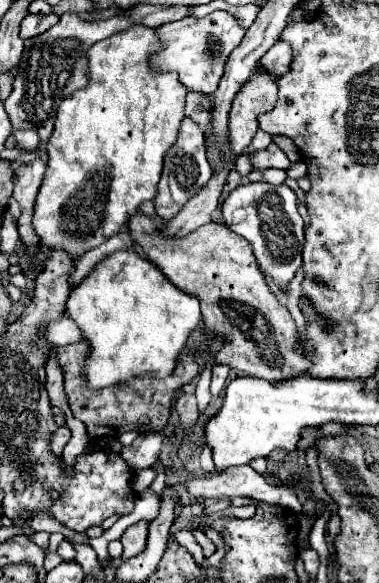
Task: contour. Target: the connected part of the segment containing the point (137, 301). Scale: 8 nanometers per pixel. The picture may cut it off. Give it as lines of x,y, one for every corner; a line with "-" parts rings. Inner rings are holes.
128,249
110,253
70,291
66,313
78,323
92,349
84,361
86,381
92,389
102,389
136,375
166,377
172,373
192,329
200,321
200,303
176,289
148,259

